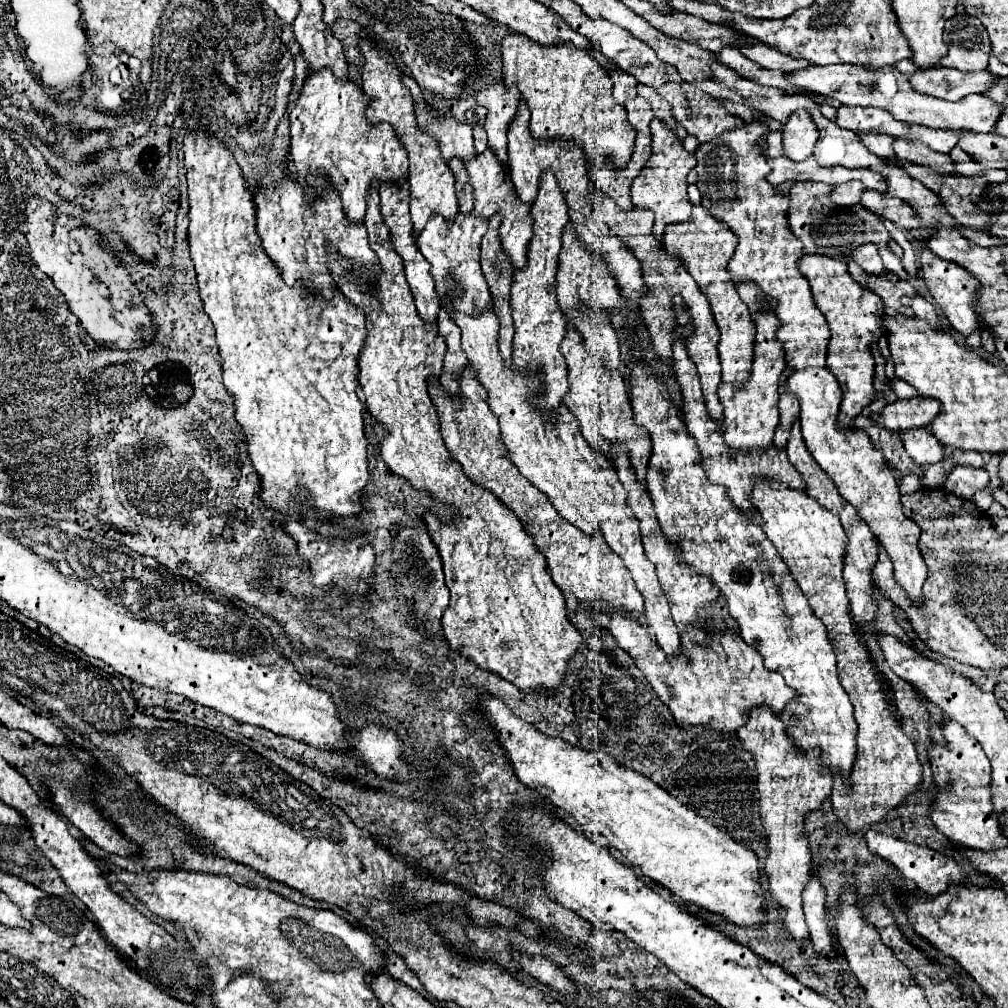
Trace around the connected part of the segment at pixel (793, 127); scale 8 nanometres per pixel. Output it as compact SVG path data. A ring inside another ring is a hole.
M806 111L794 113L782 129L784 135L784 157L790 161L804 161L812 155L818 141L818 129Z

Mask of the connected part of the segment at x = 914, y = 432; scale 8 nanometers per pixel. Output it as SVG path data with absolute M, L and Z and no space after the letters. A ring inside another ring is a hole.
M910 429L900 435L906 453L914 459L916 465L928 465L942 461L944 447L938 445L938 439L928 433L928 429Z

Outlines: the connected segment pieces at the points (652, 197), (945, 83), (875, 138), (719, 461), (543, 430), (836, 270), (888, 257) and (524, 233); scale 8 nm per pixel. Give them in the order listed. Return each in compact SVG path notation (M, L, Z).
M652 119L650 123L652 129L652 155L646 161L642 173L634 179L632 189L630 189L630 197L632 197L632 205L638 211L652 211L656 221L654 221L654 237L658 237L658 241L662 241L662 233L666 229L666 225L672 223L682 223L688 221L690 211L692 211L692 203L688 201L686 195L686 175L688 171L696 165L694 155L686 153L682 143L678 143L676 135L666 129L666 125L660 119Z
M946 67L918 69L910 77L910 85L914 91L948 101L960 101L968 93L984 93L992 81L994 75L990 71L962 73L958 69L946 69Z
M860 133L858 135L862 139L862 143L878 157L894 157L894 149L892 149L892 143L894 143L894 137L890 135L872 135L872 133Z
M682 341L674 343L674 371L678 373L678 385L682 391L682 403L684 403L684 419L686 419L686 427L688 433L696 439L698 451L700 451L700 461L702 461L702 469L706 469L708 481L714 485L724 485L728 489L728 495L734 504L741 509L743 514L748 517L751 523L761 526L763 520L758 511L750 503L748 495L753 487L753 479L756 477L764 477L764 479L776 479L782 481L786 485L796 485L794 489L798 491L806 491L806 485L802 481L802 477L798 475L798 471L790 465L790 461L786 459L784 451L778 451L774 445L766 451L752 451L746 455L732 455L730 449L724 443L722 437L722 427L718 425L718 421L710 419L706 413L706 405L704 405L704 397L702 397L702 389L700 389L700 381L698 381L698 373L694 369L694 363L690 361L686 347Z
M492 301L488 311L480 317L470 317L464 313L454 313L454 321L462 329L462 349L468 355L470 367L476 373L476 381L488 393L488 407L498 417L500 437L508 451L510 461L518 467L518 471L538 487L558 509L558 513L570 521L572 525L582 525L587 535L603 537L608 547L624 561L624 567L634 577L638 591L644 597L644 605L648 611L648 625L656 637L656 643L662 647L666 655L676 657L680 651L680 635L670 617L670 605L666 593L656 575L654 563L646 557L640 537L640 523L636 521L632 509L626 505L626 491L620 485L618 477L610 469L602 469L596 463L594 451L586 445L580 435L578 421L568 413L566 405L558 407L556 423L544 417L540 411L530 405L528 397L540 389L538 377L530 371L514 373L512 369L504 369L500 353L498 353L498 317L494 313Z
M802 255L798 259L798 269L808 279L816 307L826 317L832 333L828 343L826 365L838 379L844 393L838 423L842 427L852 427L854 417L876 399L872 387L874 355L870 351L870 345L884 335L882 329L884 301L878 295L864 291L858 283L854 283L852 277L848 275L846 263L840 259L832 259L826 255Z
M880 249L880 255L884 257L884 265L888 265L888 269L892 269L892 271L900 271L900 269L904 269L902 267L902 263L900 263L900 259L890 251L890 249Z
M486 149L482 155L476 155L470 161L464 161L464 167L468 169L468 177L470 177L470 185L474 187L474 209L472 213L482 217L482 219L490 219L492 215L500 213L502 215L502 225L500 225L500 241L502 241L502 249L508 257L508 261L514 265L514 269L524 269L526 261L528 261L528 247L530 247L530 239L532 235L532 217L530 217L530 207L524 205L520 201L520 197L514 191L512 181L508 179L506 169L498 163L496 155Z

